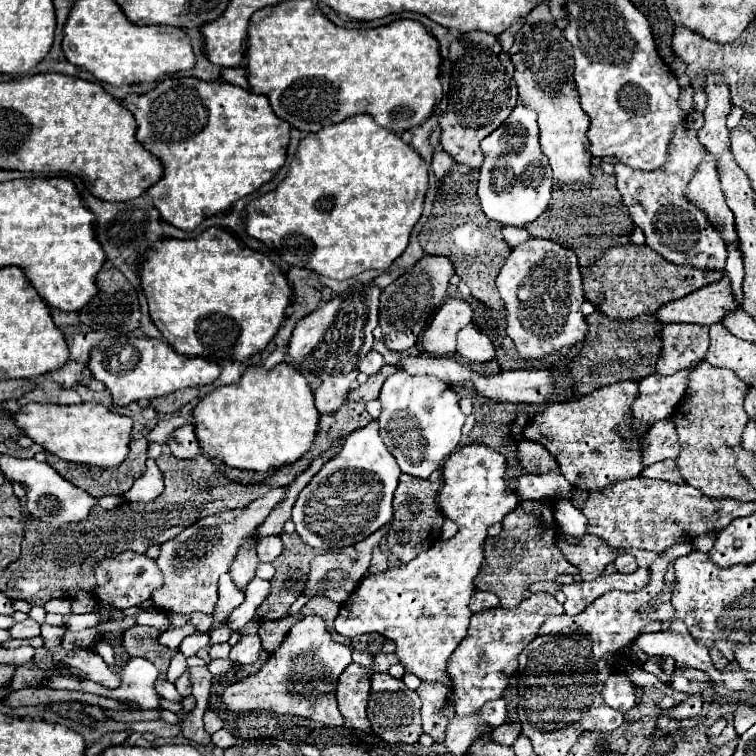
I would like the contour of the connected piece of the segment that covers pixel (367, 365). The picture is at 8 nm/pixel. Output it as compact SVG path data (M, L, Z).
M370 351L364 357L364 361L360 363L360 371L366 373L366 375L374 375L374 373L378 373L382 369L382 365L384 365L384 357L378 351Z

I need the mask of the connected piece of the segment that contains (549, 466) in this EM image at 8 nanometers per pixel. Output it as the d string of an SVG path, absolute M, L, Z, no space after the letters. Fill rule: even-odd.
M518 441L518 461L524 471L534 475L560 469L556 459L540 443L532 443L532 441Z

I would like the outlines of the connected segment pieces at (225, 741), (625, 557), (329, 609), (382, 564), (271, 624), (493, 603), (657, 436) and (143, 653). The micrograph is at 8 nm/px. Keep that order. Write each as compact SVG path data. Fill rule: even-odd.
M220 729L220 731L212 733L212 743L214 743L216 747L228 749L228 747L232 747L232 745L236 743L236 739L234 739L234 735L232 735L228 729Z
M620 553L620 555L616 557L614 565L616 565L616 569L618 569L620 573L632 573L632 571L638 569L638 565L636 565L636 557L630 555L630 553Z
M314 597L314 599L310 599L310 601L302 607L302 611L298 613L298 619L306 617L306 615L326 615L326 627L328 627L328 631L332 633L332 637L334 637L336 641L340 641L340 643L346 643L346 645L350 643L350 645L352 645L350 639L346 639L346 637L342 637L342 635L338 635L338 633L334 631L334 619L336 619L336 615L338 615L338 603L330 601L328 597Z
M376 547L374 553L372 553L372 563L368 567L368 573L382 573L388 569L388 561L386 561L386 555Z
M294 615L276 619L276 621L262 621L260 629L258 629L258 637L262 641L264 651L268 653L276 653L276 649L280 647L280 643L284 641L284 637L288 635L288 631L292 629L292 625L296 623Z
M476 591L476 595L472 595L472 603L470 603L472 613L480 613L480 611L486 611L486 609L496 609L496 607L500 607L500 599L494 593Z
M668 415L660 421L656 421L650 431L644 437L644 463L652 465L656 461L664 459L676 459L680 453L680 443L678 443L678 433L674 425L674 415Z
M136 624L124 633L124 649L130 657L144 657L154 663L159 672L166 672L178 649L168 649L160 645L158 635L160 629Z

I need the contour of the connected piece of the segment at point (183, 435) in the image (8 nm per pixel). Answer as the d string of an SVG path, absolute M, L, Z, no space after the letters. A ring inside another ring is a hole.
M192 423L176 429L172 439L168 441L168 447L170 447L172 455L178 459L196 459L196 455L200 455L200 451L202 451Z

